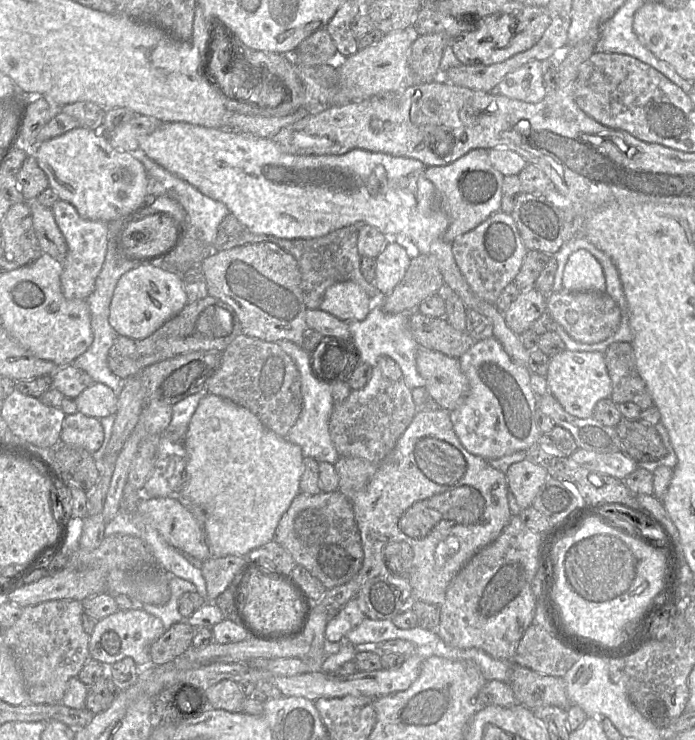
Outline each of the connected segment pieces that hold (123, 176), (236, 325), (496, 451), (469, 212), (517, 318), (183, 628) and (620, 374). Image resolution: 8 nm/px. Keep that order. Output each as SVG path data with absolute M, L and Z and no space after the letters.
M84 127L72 129L38 144L31 154L46 174L49 187L60 200L72 204L84 219L121 221L148 195L149 175L145 166L130 152L112 147L98 131Z
M209 295L195 302L189 302L179 314L145 339L138 340L118 335L109 349L107 363L114 375L125 380L138 375L154 363L178 355L213 350L223 352L242 334L241 322L235 310L220 299Z
M494 336L475 341L459 361L469 383L469 392L464 401L449 412L454 431L463 447L473 455L493 460L526 451L537 444L542 433L536 421L538 396L531 388L529 369L515 363Z
M473 149L448 165L426 167L425 176L434 185L449 218L443 235L446 242L452 243L455 238L473 230L500 211L504 175L493 167L488 152L487 149Z
M532 287L521 293L504 312L505 322L517 335L529 330L543 313L547 311L547 296Z
M183 620L166 629L149 649L151 663L163 665L184 654L192 646L195 628Z
M614 342L603 354L612 382L610 400L616 404L632 402L642 410L653 407L653 399L637 371L631 343Z

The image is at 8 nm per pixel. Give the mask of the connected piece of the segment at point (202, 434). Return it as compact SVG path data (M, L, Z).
M211 393L207 394L199 402L198 407L189 422L183 441L188 455L188 461L185 471L185 480L177 497L198 505L205 512L203 530L211 556L224 557L228 555L239 555L247 557L254 549L274 540L279 521L290 507L293 499L300 493L300 479L303 473L304 460L300 446L268 429L249 409L236 404L229 399Z

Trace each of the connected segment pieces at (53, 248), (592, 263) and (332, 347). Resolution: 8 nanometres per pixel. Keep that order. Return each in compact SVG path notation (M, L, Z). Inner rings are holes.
M37 199L26 202L31 210L33 228L43 253L62 263L67 255L67 243L51 209L40 204Z
M587 250L573 252L565 265L563 289L569 291L605 292L606 283L599 261Z
M324 336L310 354L316 377L329 384L347 381L360 361L359 351L352 339Z

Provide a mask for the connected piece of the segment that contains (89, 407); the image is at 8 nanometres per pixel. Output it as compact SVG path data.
M93 383L74 400L79 412L97 419L115 414L118 409L117 393L102 383Z

